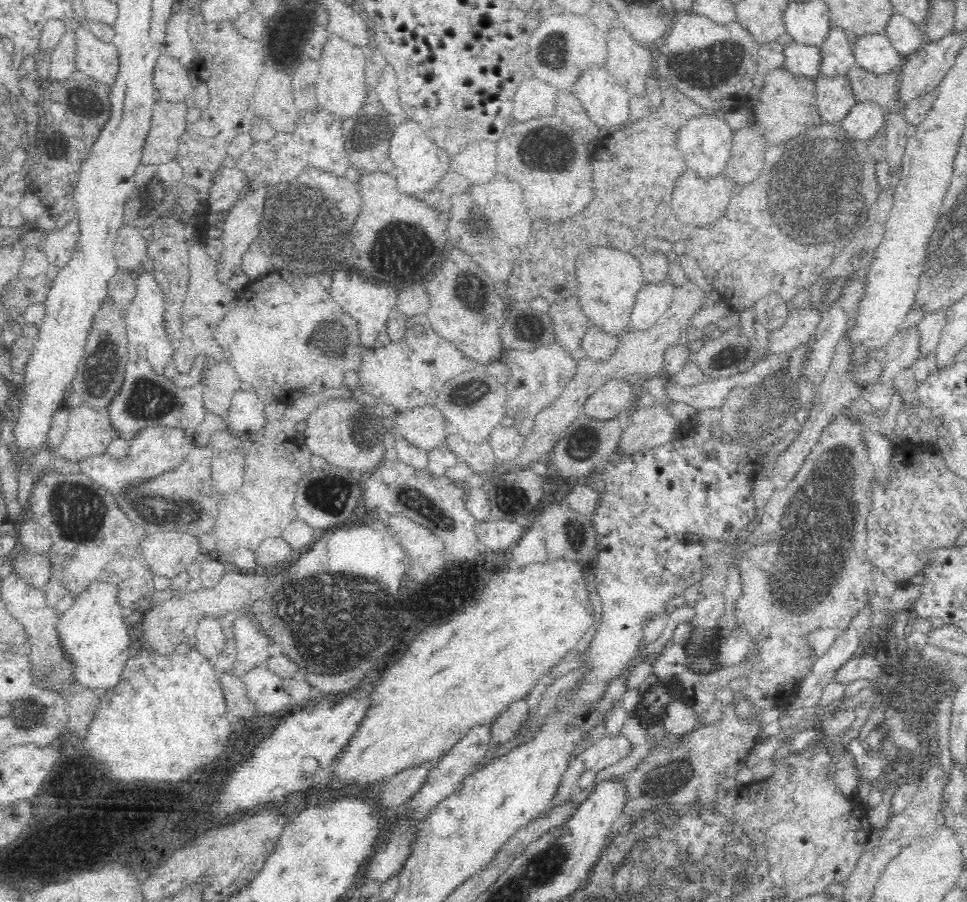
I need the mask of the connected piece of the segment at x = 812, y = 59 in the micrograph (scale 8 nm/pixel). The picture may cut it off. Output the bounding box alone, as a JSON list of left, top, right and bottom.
[783,41,820,76]

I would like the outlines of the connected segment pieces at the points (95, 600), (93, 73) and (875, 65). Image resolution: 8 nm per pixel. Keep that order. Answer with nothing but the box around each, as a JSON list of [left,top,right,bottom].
[[58,584,128,688],[74,23,118,84],[852,31,903,75]]

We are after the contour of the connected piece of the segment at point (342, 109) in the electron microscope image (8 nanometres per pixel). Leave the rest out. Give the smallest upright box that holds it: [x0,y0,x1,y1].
[318,34,368,116]

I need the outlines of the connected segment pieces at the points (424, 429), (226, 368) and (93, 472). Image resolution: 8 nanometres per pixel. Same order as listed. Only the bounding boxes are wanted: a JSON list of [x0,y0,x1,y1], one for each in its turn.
[[400,406,456,476],[202,362,260,417],[70,426,190,494]]

